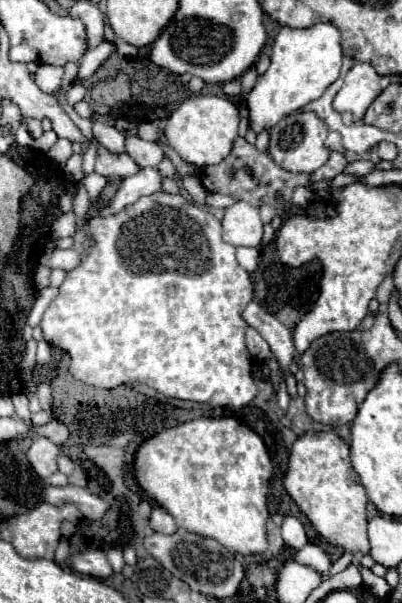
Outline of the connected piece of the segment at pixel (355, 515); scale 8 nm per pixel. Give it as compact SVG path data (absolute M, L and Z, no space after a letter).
M307 431L293 443L283 487L309 517L319 535L351 553L367 553L367 495L351 467L349 445L333 431Z

